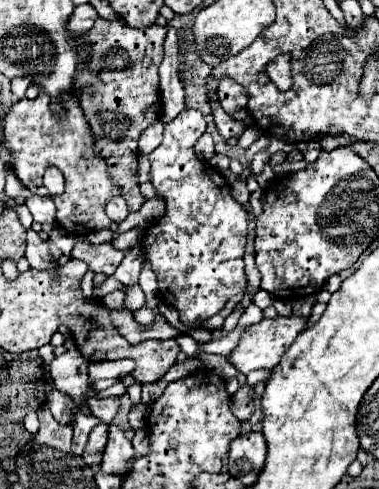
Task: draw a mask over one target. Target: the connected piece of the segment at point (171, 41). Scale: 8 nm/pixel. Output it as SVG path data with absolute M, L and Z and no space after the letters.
M168 27L164 41L164 61L160 65L160 93L162 93L162 123L168 123L184 111L184 87L178 79L178 35Z

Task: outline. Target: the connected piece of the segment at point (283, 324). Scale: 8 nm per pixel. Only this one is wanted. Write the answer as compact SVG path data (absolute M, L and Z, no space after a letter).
M290 315L290 317L274 317L274 319L262 319L256 325L250 325L244 335L240 345L234 349L230 363L236 365L242 373L250 373L254 369L274 369L278 365L278 359L284 355L284 351L294 343L296 335L306 329L306 317Z

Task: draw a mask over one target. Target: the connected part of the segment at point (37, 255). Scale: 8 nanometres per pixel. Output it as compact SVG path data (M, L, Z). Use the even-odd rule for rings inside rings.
M28 231L28 239L26 239L26 259L30 263L30 267L34 269L44 269L50 271L50 267L56 267L56 259L52 257L48 245L38 237L36 231Z

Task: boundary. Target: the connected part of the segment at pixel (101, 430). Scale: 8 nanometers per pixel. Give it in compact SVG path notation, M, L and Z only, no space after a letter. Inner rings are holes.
M98 425L98 427L94 427L92 433L90 433L90 439L88 439L86 447L84 447L84 453L82 453L86 465L88 465L92 471L98 471L98 467L100 467L106 441L108 441L108 425Z

